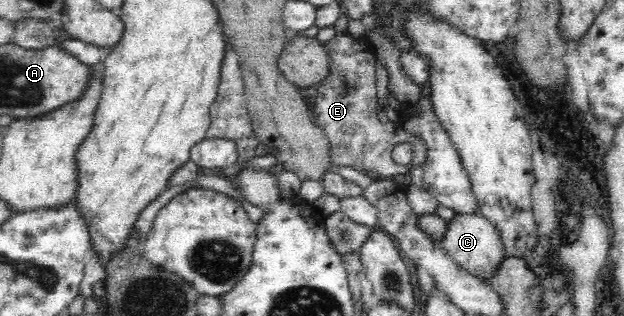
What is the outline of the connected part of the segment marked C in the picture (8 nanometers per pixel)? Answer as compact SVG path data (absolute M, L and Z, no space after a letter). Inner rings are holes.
M457 214L447 221L447 231L442 240L445 253L471 275L482 281L491 282L497 267L506 254L499 230L485 217L473 214Z

